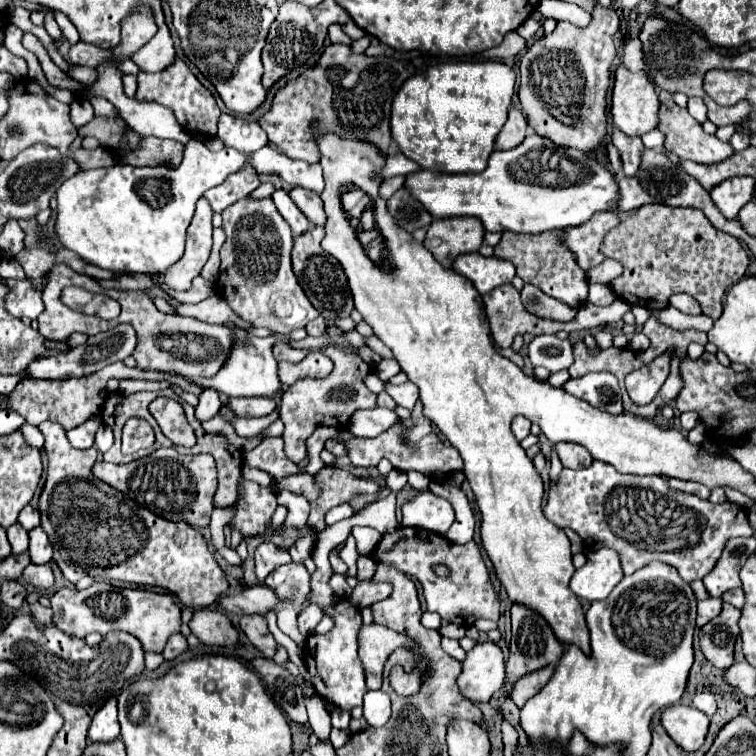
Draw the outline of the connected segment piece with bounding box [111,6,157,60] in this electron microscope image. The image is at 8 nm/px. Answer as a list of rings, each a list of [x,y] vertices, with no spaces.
[[[139,6],[137,8],[139,14],[133,14],[129,16],[123,24],[121,24],[121,42],[111,48],[111,54],[113,58],[119,58],[119,60],[127,60],[131,58],[141,46],[145,46],[153,34],[157,32],[157,26],[151,18],[151,12],[149,8],[145,6]]]

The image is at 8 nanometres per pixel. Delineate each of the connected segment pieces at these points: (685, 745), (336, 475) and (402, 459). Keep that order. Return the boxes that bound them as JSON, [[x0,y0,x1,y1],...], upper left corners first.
[[661,704,709,752],[307,468,379,534],[345,400,443,480]]

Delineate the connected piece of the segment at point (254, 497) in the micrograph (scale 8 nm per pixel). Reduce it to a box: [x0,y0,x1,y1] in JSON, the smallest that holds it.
[231,480,279,538]

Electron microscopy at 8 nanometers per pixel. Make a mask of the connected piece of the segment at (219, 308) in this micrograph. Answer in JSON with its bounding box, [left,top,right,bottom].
[175,296,252,329]

